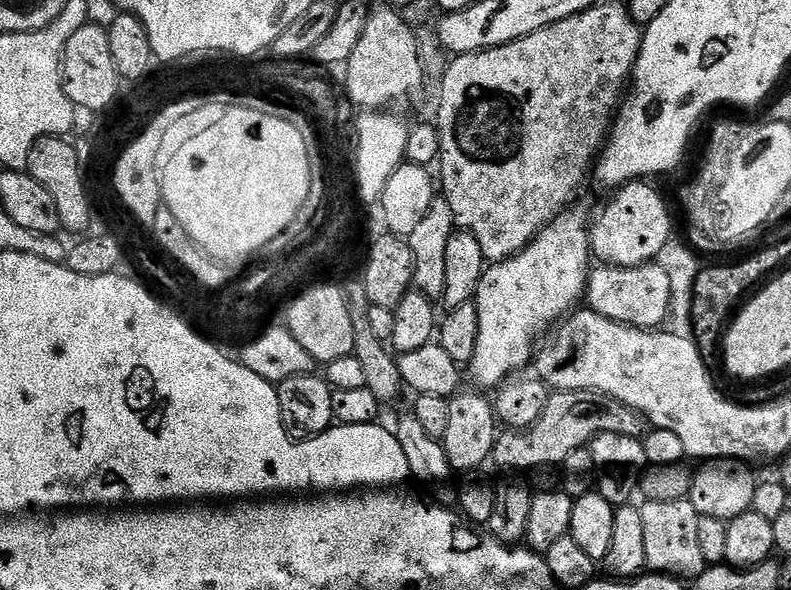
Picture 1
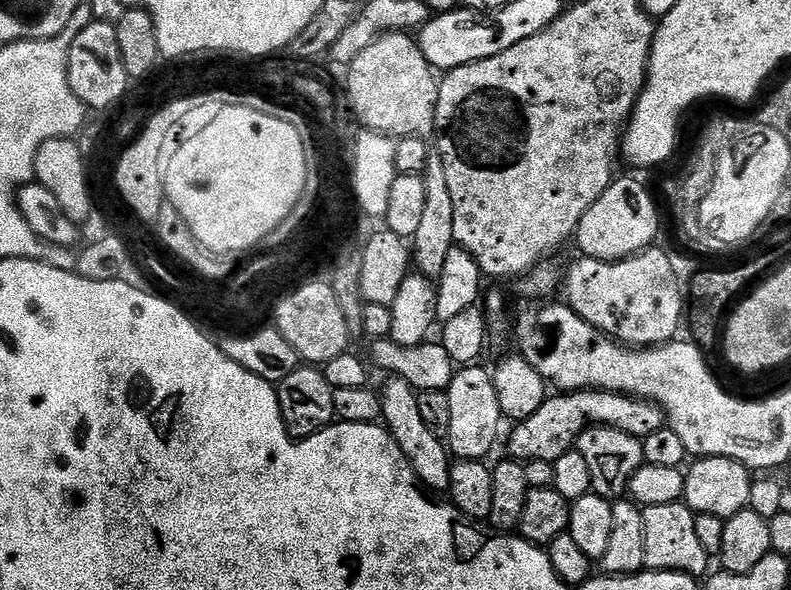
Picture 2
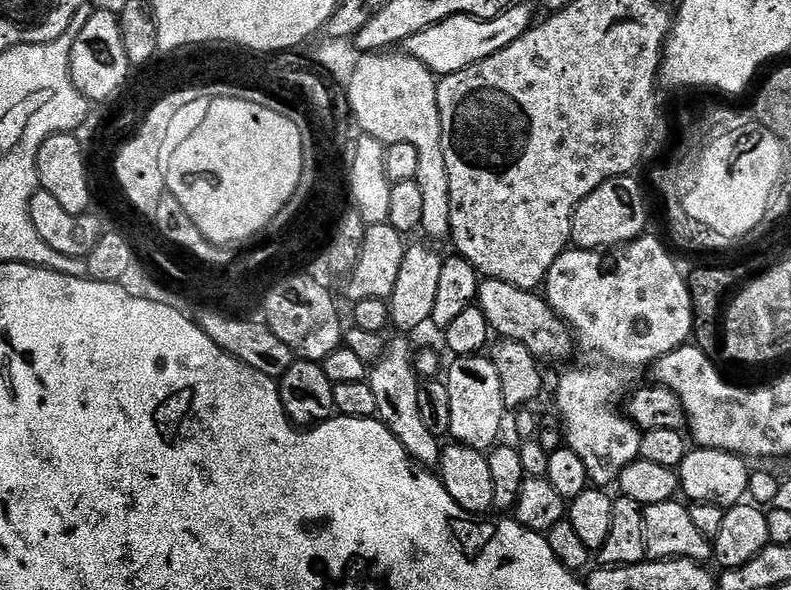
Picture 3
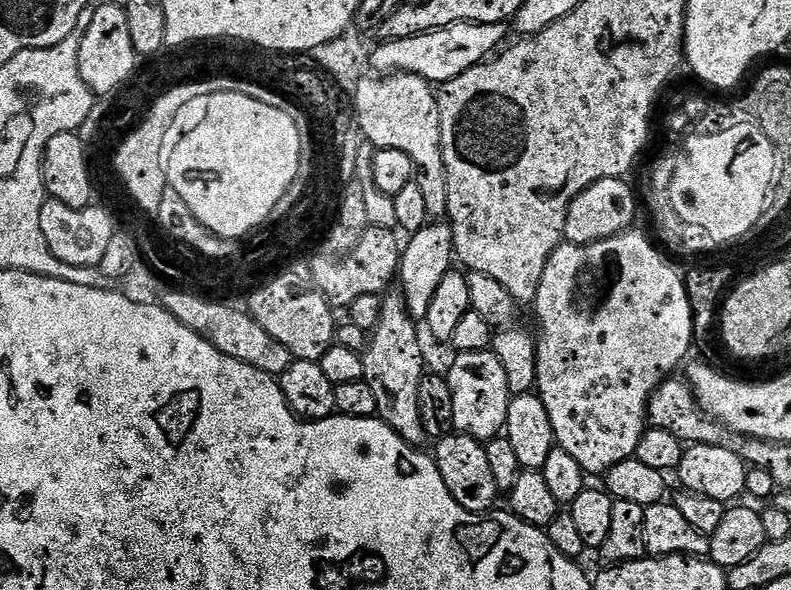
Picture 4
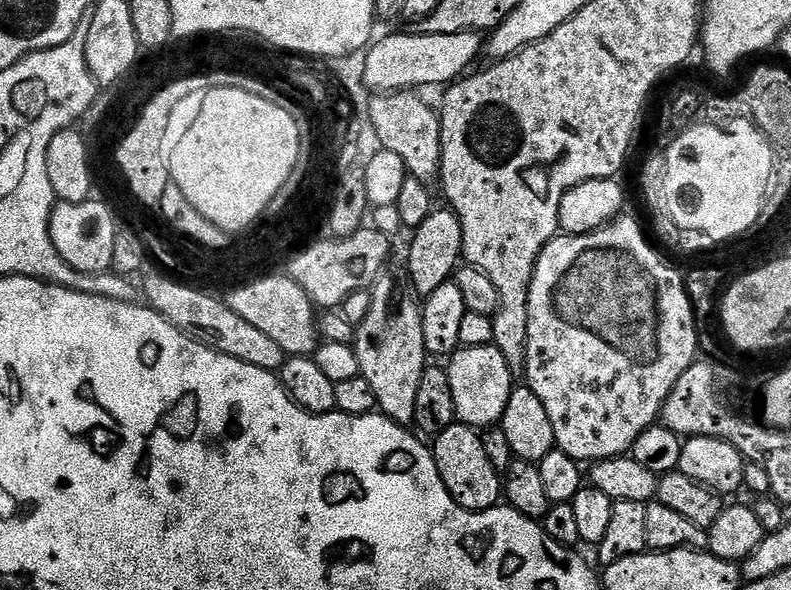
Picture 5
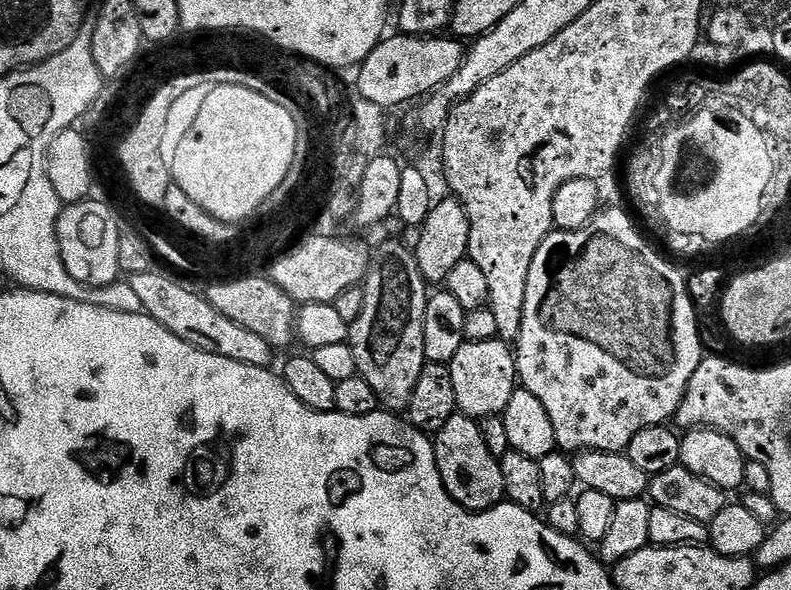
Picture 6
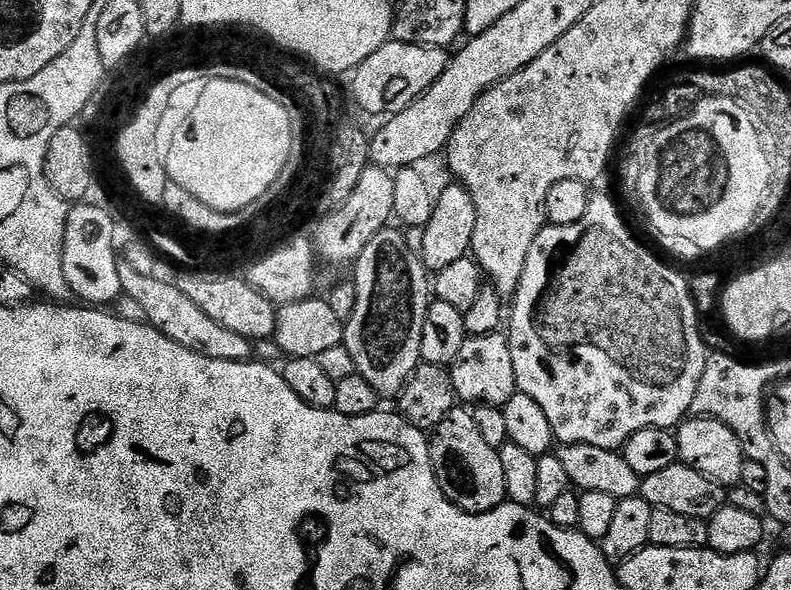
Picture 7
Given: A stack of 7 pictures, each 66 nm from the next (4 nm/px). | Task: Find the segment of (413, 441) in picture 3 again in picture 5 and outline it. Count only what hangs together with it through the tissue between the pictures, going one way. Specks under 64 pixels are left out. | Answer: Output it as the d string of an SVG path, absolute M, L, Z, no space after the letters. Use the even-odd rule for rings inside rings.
M407 271L381 272L370 291L370 312L354 332L360 375L366 378L366 382L370 382L377 409L383 415L396 424L412 426L416 422L418 386L422 383L428 356L422 338L424 309Z

